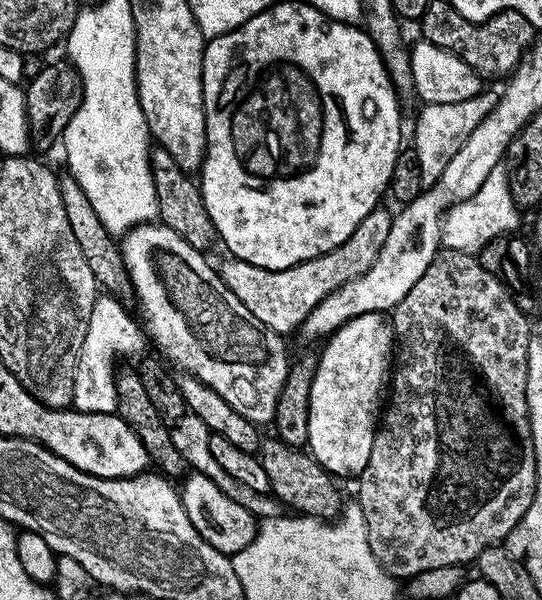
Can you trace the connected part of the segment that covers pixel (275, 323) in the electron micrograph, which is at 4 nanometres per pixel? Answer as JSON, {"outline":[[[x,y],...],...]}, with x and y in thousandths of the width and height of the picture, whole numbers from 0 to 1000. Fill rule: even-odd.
{"outline":[[[697,343],[688,353],[675,357],[668,370],[661,370],[661,383],[653,383],[653,390],[646,390],[646,397],[638,397],[631,410],[592,427],[572,430],[555,440],[535,443],[528,450],[491,450],[483,443],[461,443],[461,437],[421,430],[413,442],[404,442],[402,452],[406,462],[413,465],[413,475],[435,492],[439,503],[446,503],[446,510],[454,510],[454,517],[461,517],[461,523],[469,523],[469,530],[476,530],[476,537],[483,537],[489,547],[518,557],[544,555],[561,538],[561,532],[576,522],[579,510],[594,503],[594,497],[601,497],[613,487],[622,487],[633,473],[675,457],[675,450],[690,443],[690,430],[697,430],[697,417],[705,417],[714,393],[720,392],[723,363],[721,352],[714,353],[708,343]]]}

